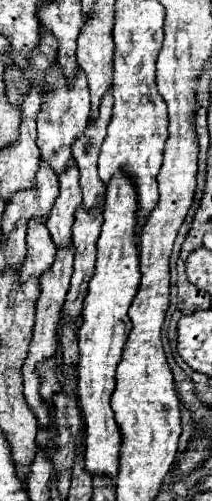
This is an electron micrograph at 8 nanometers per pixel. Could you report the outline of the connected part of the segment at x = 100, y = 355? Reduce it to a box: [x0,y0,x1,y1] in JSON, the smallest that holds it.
[77,177,139,481]

